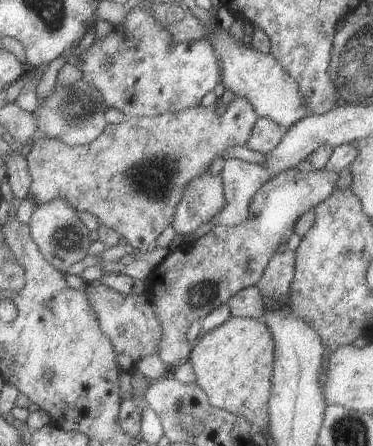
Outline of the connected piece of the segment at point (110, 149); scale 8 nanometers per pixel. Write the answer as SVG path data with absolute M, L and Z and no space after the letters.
M235 97L228 103L228 108L223 114L216 114L215 107L209 108L202 105L198 105L196 108L188 108L188 110L181 110L180 112L165 112L160 116L152 117L127 117L127 119L118 124L107 124L102 134L93 140L91 143L86 145L67 145L65 142L58 138L46 138L45 136L41 139L37 139L28 154L29 162L32 170L32 176L34 176L34 184L32 185L32 195L38 200L40 205L54 200L54 198L62 198L66 200L77 213L79 212L90 212L92 216L98 218L99 224L104 224L108 228L112 228L114 232L118 232L120 237L126 238L132 248L136 248L140 252L151 252L157 247L156 240L158 236L164 232L167 226L172 225L174 220L174 212L176 212L176 206L178 202L182 200L182 194L186 190L186 186L196 178L196 176L202 176L216 158L223 157L226 154L228 148L234 148L234 146L244 146L250 138L250 132L254 128L254 124L259 119L258 114L252 104L246 100L246 98Z

